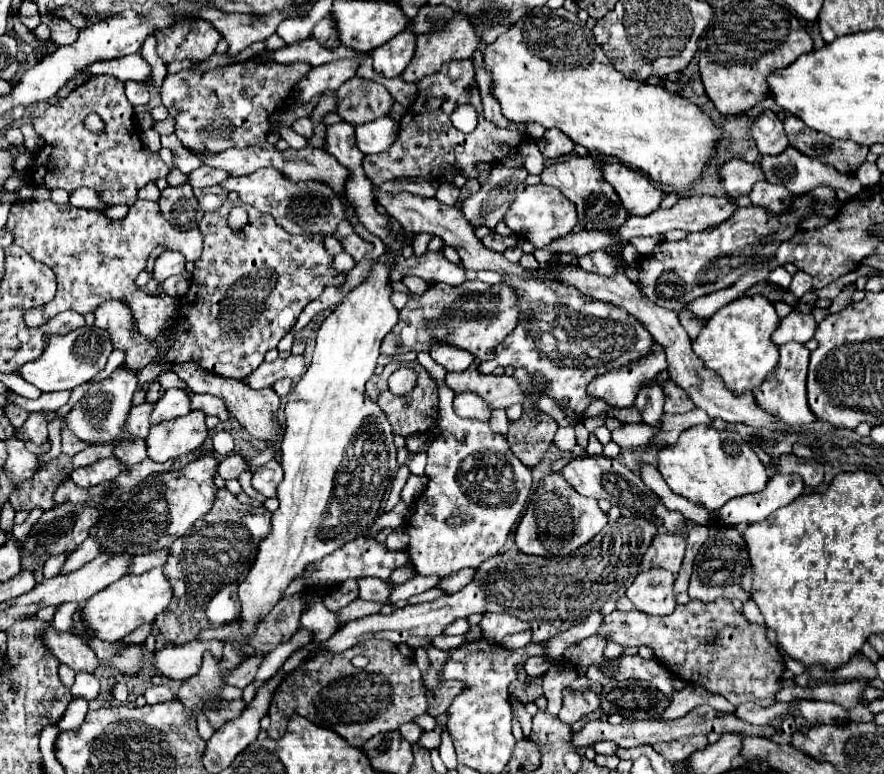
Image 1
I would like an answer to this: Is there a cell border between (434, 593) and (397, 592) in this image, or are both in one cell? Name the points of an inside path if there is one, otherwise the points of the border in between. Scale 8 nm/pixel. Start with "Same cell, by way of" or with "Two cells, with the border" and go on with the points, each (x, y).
Two cells, with the border (407, 601), (412, 596), (421, 594), (437, 586)

